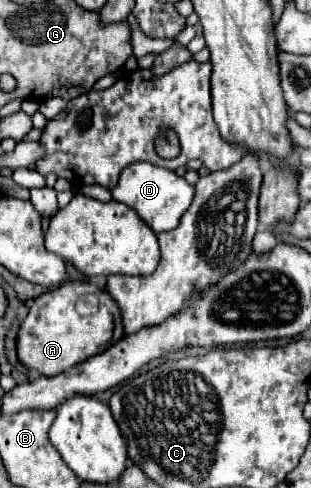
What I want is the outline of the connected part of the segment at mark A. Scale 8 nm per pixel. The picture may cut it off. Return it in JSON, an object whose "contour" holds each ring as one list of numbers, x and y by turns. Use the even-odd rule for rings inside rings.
{"contour":[[64,282,58,288,44,292,34,300,28,316,20,326,18,332,20,362,30,370,40,372,42,376,56,376,76,366,78,362,84,362,90,356,102,354,110,346,114,328,118,324,114,308,118,308,118,304,112,300,112,296,90,282],[86,294,94,294,98,298,98,310,88,316,78,312,78,302]]}

